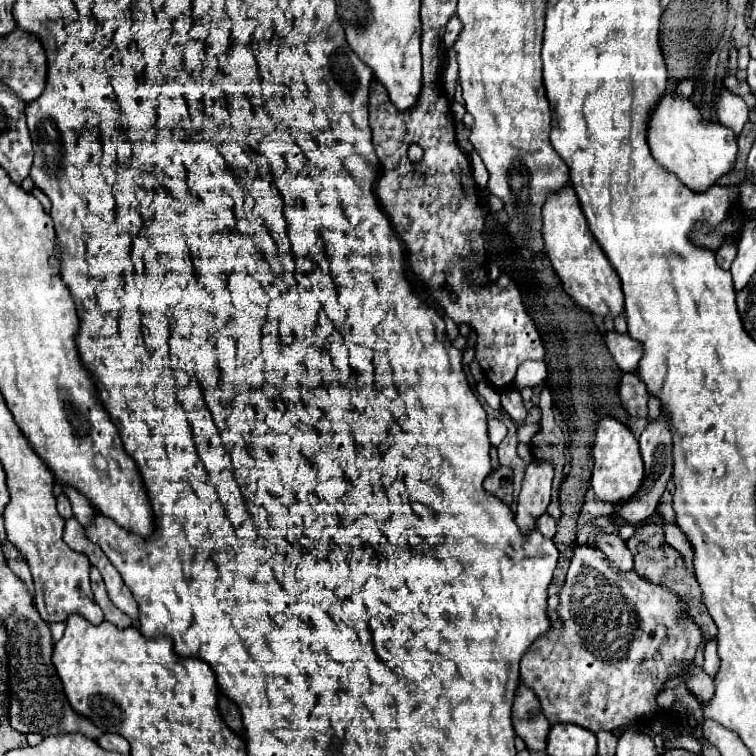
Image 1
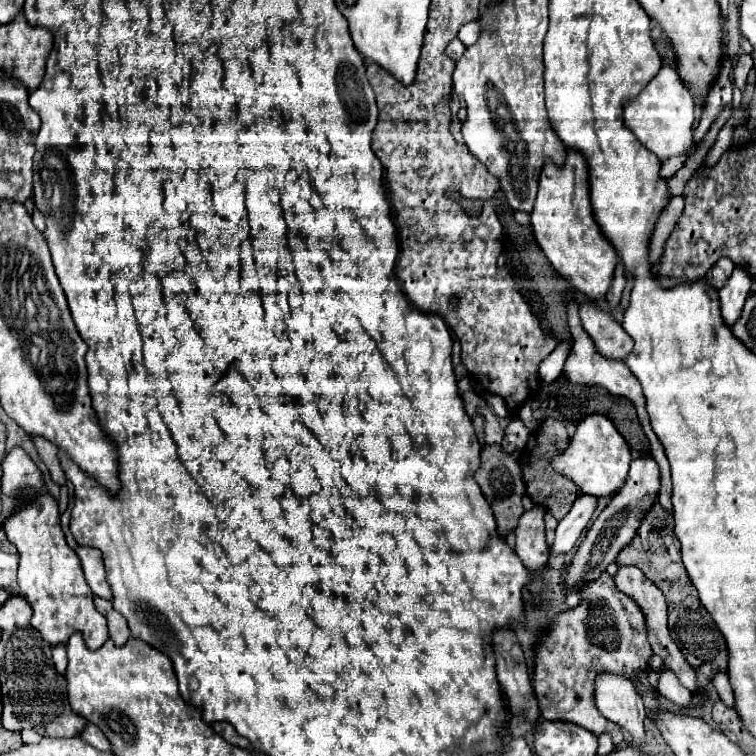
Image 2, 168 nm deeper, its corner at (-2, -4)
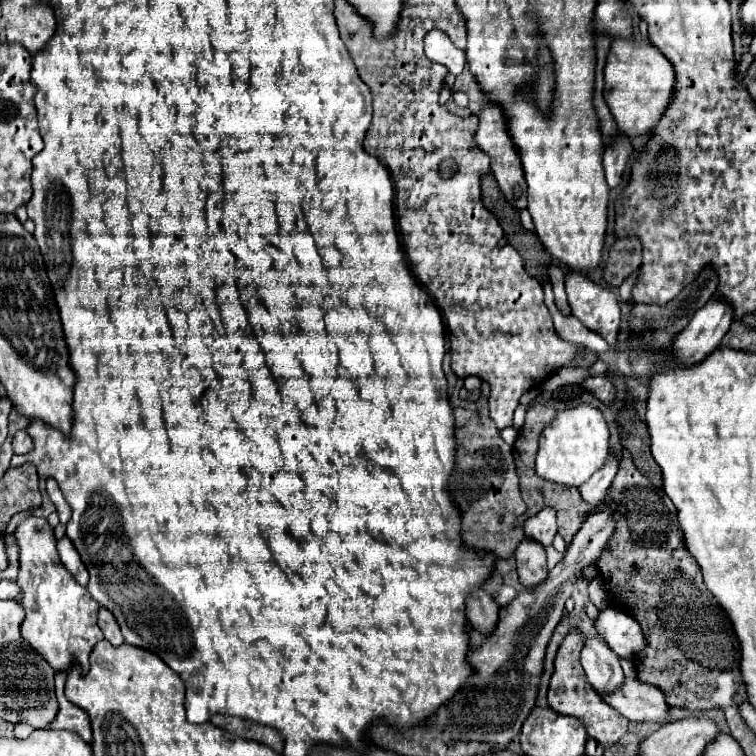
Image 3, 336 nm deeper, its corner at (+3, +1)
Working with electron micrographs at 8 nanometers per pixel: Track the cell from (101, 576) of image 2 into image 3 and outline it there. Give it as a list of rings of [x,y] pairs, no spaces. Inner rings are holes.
[[[62,537],[56,547],[58,547],[58,555],[60,555],[62,565],[68,569],[68,573],[70,573],[80,585],[86,587],[88,573],[86,573],[86,567],[82,565],[82,561],[80,561],[80,557],[78,557],[78,551],[74,549],[72,541],[70,541],[68,537]]]

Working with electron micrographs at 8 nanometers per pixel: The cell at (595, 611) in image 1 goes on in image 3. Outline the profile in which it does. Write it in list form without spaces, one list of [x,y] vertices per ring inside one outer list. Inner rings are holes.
[[[572,629],[572,633],[560,645],[556,661],[554,661],[556,671],[552,675],[550,691],[548,691],[548,705],[556,713],[560,713],[560,715],[572,715],[572,717],[580,719],[582,725],[586,727],[586,733],[588,733],[590,739],[596,739],[602,747],[610,747],[610,745],[614,745],[626,733],[628,721],[616,709],[610,709],[610,705],[602,703],[600,697],[596,695],[596,691],[592,689],[592,685],[588,683],[580,663],[582,637],[584,637],[582,633],[578,633],[576,629]]]

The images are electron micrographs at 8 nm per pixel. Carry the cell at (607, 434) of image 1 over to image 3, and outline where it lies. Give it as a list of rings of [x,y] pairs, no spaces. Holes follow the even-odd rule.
[[[578,405],[560,411],[554,421],[542,431],[536,455],[536,473],[552,483],[580,487],[598,471],[610,453],[608,445],[608,425],[602,411],[592,405]]]

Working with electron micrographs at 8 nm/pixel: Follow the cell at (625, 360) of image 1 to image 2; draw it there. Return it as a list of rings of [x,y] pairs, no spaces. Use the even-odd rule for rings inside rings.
[[[585,304],[579,308],[581,324],[585,332],[593,338],[599,354],[611,360],[625,360],[633,348],[633,340],[625,334],[623,326],[613,320],[607,312],[599,310],[593,304]]]

